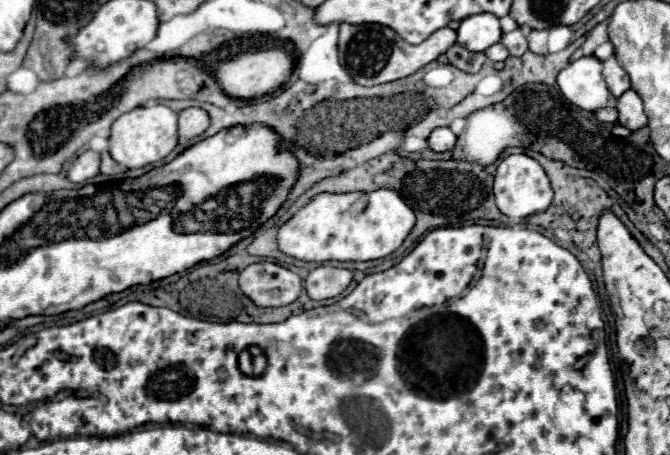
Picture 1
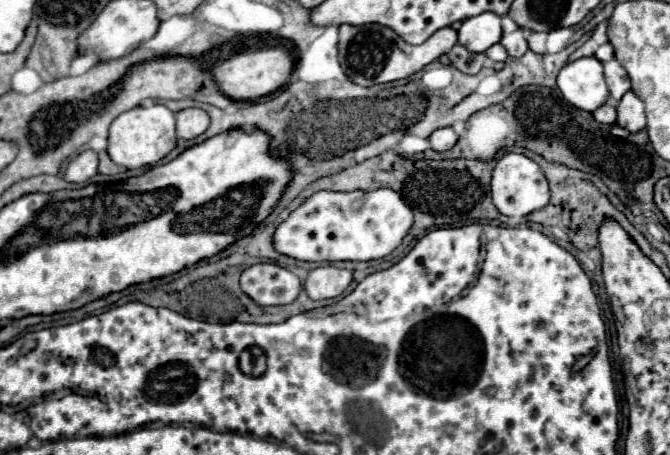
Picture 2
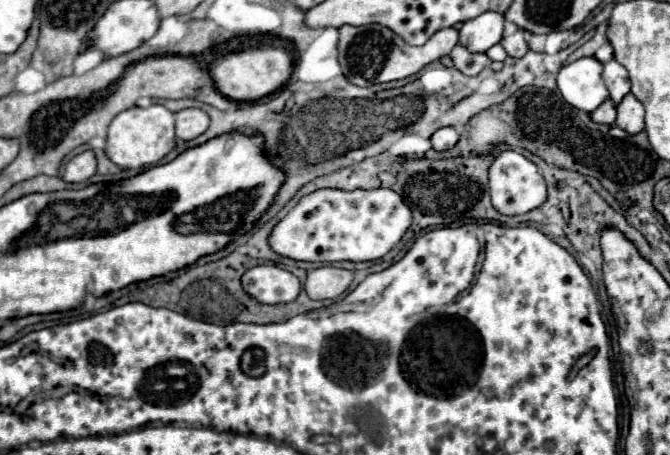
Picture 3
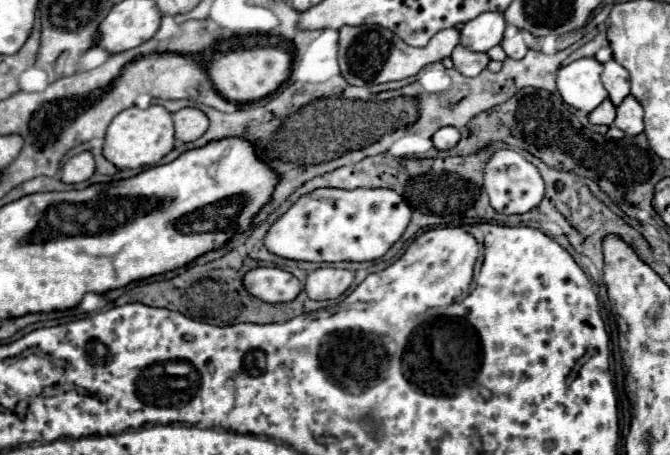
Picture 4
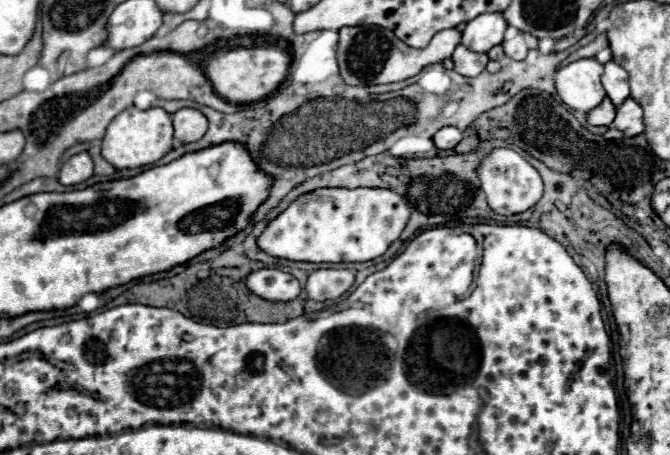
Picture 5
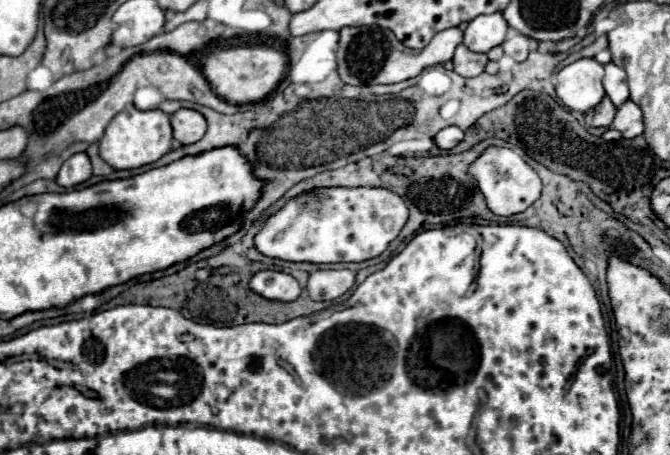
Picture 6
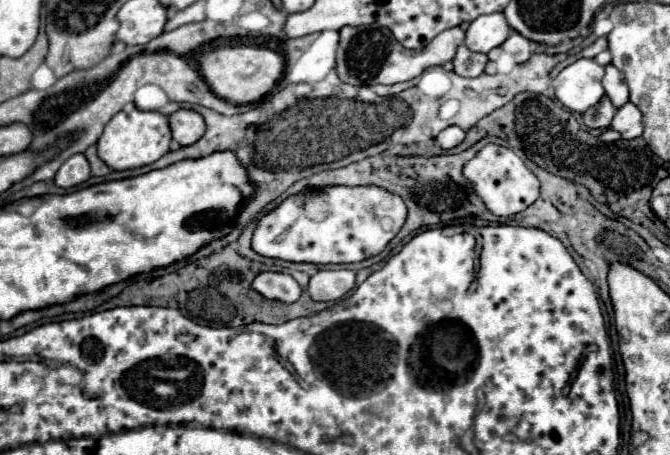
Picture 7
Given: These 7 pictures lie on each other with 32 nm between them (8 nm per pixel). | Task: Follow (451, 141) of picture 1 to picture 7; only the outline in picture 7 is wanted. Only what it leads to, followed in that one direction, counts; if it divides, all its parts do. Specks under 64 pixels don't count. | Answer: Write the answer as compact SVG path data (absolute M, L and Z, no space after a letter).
M448 126L446 130L442 130L438 136L436 136L436 142L438 146L442 146L444 150L450 150L454 146L458 146L462 140L466 138L466 132L458 126Z

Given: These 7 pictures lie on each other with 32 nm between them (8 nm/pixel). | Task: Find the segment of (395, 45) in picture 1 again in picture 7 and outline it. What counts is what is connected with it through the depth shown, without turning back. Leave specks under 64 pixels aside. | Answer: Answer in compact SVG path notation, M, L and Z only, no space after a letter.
M378 24L370 26L344 26L340 30L340 46L336 56L336 72L342 82L354 84L354 78L358 78L356 84L396 84L396 82L408 82L416 76L420 76L426 68L442 66L450 62L458 50L458 46L464 44L464 30L462 28L450 28L440 32L426 48L412 52L404 48L388 28L380 28Z

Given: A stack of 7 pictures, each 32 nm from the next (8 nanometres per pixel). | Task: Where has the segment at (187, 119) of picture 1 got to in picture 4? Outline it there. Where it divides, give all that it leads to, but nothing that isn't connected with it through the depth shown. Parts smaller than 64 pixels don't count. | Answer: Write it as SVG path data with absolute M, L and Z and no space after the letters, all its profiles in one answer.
M182 108L174 114L176 138L182 142L194 142L208 130L208 118L198 108Z

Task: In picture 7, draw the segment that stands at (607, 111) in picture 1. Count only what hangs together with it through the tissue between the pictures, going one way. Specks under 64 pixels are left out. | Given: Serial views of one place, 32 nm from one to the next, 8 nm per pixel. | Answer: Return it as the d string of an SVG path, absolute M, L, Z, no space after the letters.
M602 96L600 102L592 108L588 108L584 114L582 114L582 120L588 128L610 128L610 122L612 122L612 116L614 116L616 108L612 106L612 102L608 100L608 96Z

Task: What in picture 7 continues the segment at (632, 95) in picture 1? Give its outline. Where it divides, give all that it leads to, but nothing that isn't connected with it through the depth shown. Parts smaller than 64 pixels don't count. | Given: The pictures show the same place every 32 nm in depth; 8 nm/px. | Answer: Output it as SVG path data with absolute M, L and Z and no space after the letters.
M630 102L624 104L622 108L618 108L610 128L620 132L624 140L632 140L632 138L642 136L642 114L640 114L640 110Z

